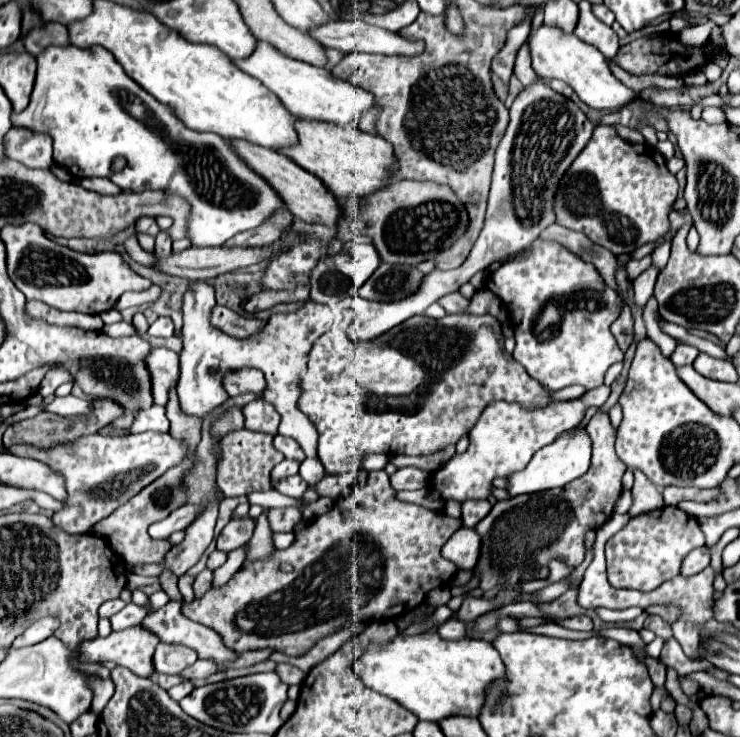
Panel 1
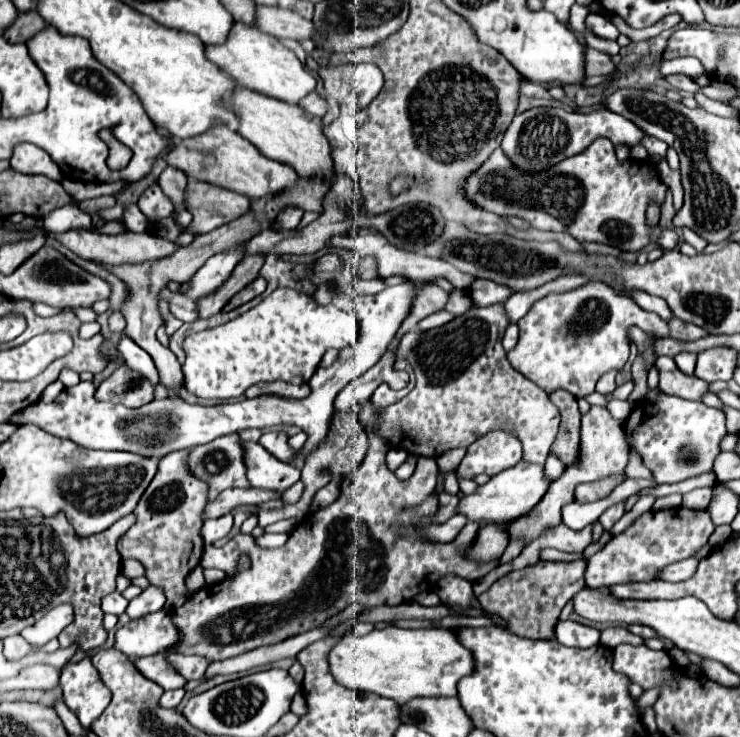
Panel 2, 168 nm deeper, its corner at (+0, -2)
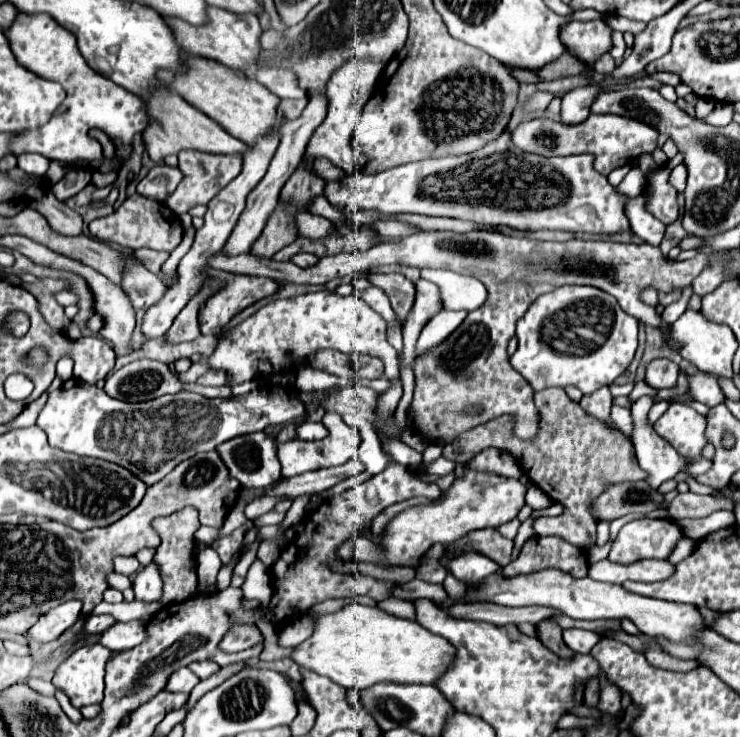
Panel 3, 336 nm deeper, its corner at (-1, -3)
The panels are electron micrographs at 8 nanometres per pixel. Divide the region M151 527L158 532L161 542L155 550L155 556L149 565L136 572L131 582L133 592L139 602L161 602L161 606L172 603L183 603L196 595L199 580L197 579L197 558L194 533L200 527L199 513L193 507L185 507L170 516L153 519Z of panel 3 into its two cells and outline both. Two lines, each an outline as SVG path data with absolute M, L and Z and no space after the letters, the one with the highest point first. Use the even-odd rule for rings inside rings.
M185 507L170 516L153 519L151 527L158 532L161 542L155 550L153 561L158 564L163 581L161 606L172 603L183 603L196 595L199 580L197 579L197 558L194 533L200 527L199 513L193 507Z
M153 560L149 565L141 567L136 572L136 578L131 582L133 592L139 602L161 602L163 592L163 581L157 563Z

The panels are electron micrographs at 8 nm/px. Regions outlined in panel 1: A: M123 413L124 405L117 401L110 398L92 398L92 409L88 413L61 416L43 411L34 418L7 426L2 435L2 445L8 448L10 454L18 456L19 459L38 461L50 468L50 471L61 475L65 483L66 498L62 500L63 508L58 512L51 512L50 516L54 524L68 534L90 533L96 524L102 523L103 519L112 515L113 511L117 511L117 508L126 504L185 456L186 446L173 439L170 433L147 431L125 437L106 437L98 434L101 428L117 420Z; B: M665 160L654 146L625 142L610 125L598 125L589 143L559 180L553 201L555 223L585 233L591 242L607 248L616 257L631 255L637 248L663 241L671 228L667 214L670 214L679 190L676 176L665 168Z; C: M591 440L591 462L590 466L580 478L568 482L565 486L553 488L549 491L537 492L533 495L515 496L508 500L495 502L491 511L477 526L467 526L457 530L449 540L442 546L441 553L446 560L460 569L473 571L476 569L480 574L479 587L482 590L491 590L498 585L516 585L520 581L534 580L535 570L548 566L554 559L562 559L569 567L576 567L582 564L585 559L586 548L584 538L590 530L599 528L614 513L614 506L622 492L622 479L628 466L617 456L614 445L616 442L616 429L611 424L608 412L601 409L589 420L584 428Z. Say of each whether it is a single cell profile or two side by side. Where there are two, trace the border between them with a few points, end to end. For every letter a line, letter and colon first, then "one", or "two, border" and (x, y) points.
A: two, border (97, 434), (80, 435), (66, 443), (56, 443), (48, 447), (19, 442), (8, 449)
B: one
C: two, border (474, 528), (480, 536), (481, 543), (476, 568)

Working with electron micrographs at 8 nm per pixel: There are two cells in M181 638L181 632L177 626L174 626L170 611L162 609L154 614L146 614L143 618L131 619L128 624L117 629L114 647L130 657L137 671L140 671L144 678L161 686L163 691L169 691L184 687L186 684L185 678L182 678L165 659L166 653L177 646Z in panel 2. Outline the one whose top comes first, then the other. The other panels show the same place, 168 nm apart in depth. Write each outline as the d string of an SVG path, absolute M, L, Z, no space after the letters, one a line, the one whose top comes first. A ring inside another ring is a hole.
M162 609L154 614L146 614L143 618L131 619L128 624L117 629L114 647L130 658L155 654L166 655L168 651L177 646L178 642L181 642L181 638L181 632L177 626L174 626L170 611Z
M164 654L135 657L130 660L144 678L161 686L163 691L181 688L186 684L185 678L166 662Z

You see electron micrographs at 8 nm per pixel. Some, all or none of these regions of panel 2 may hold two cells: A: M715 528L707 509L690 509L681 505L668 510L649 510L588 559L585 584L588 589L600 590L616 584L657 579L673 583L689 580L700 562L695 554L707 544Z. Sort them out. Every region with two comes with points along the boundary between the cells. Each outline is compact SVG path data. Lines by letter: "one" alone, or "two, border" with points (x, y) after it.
A: two, border (694, 557), (685, 557), (671, 563), (659, 574), (660, 578)

